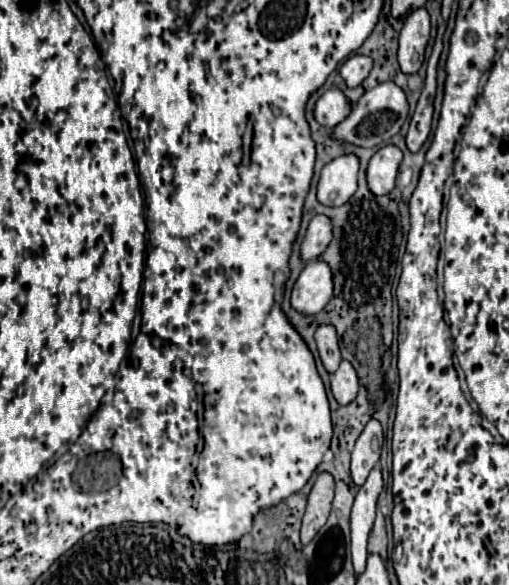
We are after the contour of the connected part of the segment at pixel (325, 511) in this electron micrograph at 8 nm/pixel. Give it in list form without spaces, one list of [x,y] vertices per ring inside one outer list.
[[[319,473],[307,497],[307,511],[303,515],[303,527],[301,527],[303,545],[307,545],[325,525],[331,511],[331,501],[333,501],[333,475]]]

